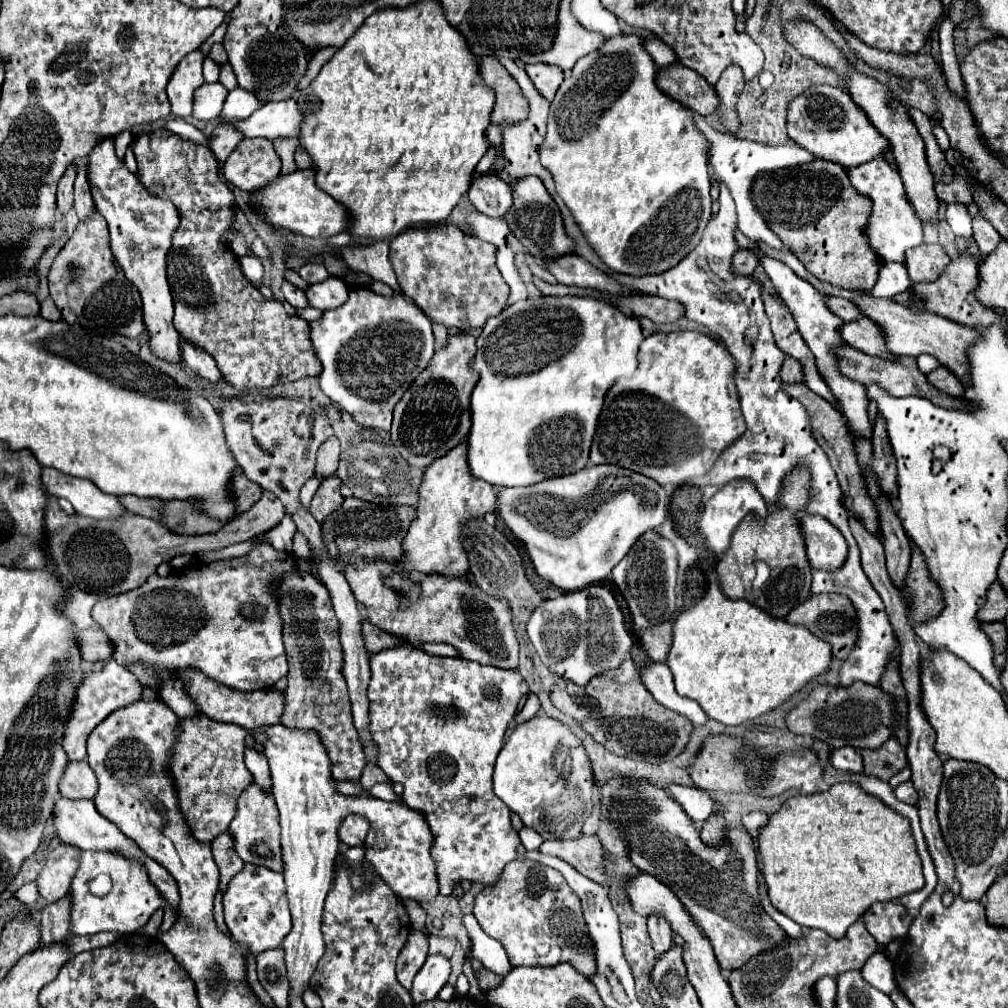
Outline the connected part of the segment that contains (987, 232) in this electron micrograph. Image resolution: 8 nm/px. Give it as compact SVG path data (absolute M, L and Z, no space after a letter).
M980 215L973 218L972 230L973 237L976 239L978 247L980 247L982 257L990 255L998 247L998 241L1002 239L1000 233Z

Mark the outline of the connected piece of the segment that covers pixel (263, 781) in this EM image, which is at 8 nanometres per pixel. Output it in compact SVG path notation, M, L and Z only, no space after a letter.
M246 747L244 761L246 761L246 767L250 769L250 773L254 775L254 781L262 787L268 787L270 785L270 771L268 771L268 761L266 761L264 753L256 751L252 747Z

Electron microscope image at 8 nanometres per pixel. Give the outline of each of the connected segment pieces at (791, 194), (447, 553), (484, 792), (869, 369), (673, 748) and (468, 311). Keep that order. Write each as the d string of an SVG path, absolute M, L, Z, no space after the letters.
M814 159L804 165L778 169L772 173L760 173L756 181L752 183L752 201L756 209L764 215L768 227L782 239L786 247L794 251L794 255L804 263L804 267L816 275L822 281L828 281L832 285L838 285L842 289L872 289L878 279L878 269L882 261L872 253L866 235L864 225L870 215L870 199L860 195L848 181L846 169L832 161Z
M466 443L456 445L426 469L424 481L420 485L420 503L416 507L418 517L412 521L408 535L404 539L406 553L400 557L404 571L416 569L422 573L442 573L450 577L464 577L468 573L468 559L462 547L460 529L466 519L484 517L484 513L494 511L498 495L490 483L470 477L466 463Z
M396 645L394 649L384 649L382 653L374 653L374 657L370 657L371 679L367 689L367 697L370 699L369 719L370 731L374 741L380 747L380 755L378 755L378 767L394 781L394 783L402 783L404 785L404 803L410 805L410 809L422 813L430 825L430 831L434 835L432 841L432 859L436 863L436 873L438 873L438 885L440 885L440 893L442 895L450 895L454 885L458 885L460 881L468 879L468 881L478 881L484 885L492 885L502 873L502 869L506 867L506 863L516 859L516 847L520 843L518 833L512 829L510 825L510 809L508 805L504 805L494 789L492 789L492 771L494 771L494 761L500 753L502 741L504 741L504 733L508 723L514 719L516 709L518 709L518 701L524 693L528 693L528 685L522 679L522 675L518 671L506 671L506 669L498 669L498 667L484 667L480 663L474 661L466 661L462 657L438 657L438 655L430 655L420 651L418 647L412 645Z
M842 345L836 349L836 365L838 365L838 371L852 379L852 381L858 381L862 385L872 385L876 383L878 387L882 387L886 393L890 393L892 397L906 397L906 395L918 395L918 397L926 397L930 399L934 405L938 407L946 407L946 409L958 409L962 405L962 399L954 399L954 397L948 397L946 393L934 389L928 381L926 381L926 375L916 367L916 359L914 357L906 357L906 355L898 355L894 359L886 359L886 357L874 357L874 355L866 355L850 345Z
M632 659L622 661L618 669L592 677L584 687L578 687L572 681L566 681L564 689L556 685L550 691L550 701L556 709L578 721L582 729L610 753L646 763L664 763L676 757L686 747L692 731L688 717L658 705L658 701L646 693Z
M454 225L406 229L390 241L390 261L400 289L434 321L462 331L480 329L506 305L508 285L496 267L496 247Z

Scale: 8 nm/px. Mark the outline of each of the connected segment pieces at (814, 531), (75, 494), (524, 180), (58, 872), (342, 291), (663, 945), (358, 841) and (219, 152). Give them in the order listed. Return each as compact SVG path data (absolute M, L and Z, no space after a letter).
M802 513L800 529L804 533L804 545L806 545L806 557L812 567L816 569L838 569L842 567L848 549L842 533L834 529L824 517Z
M44 467L42 483L50 495L68 499L78 515L86 515L92 519L110 519L122 517L126 513L118 497L102 493L92 481L66 475L58 469Z
M534 175L528 177L520 177L514 185L510 185L512 189L512 209L510 213L506 213L504 221L506 225L510 225L510 231L514 231L514 237L538 259L538 261L546 261L546 259L556 259L560 255L572 253L574 251L574 241L570 237L566 237L564 233L564 225L562 225L562 215L554 203L554 199L548 195L546 187L542 185L542 181Z
M60 843L46 857L46 863L36 877L38 893L46 901L46 905L56 903L64 895L68 895L70 881L78 869L78 853L80 853L80 849Z
M328 277L326 281L308 285L306 299L310 307L320 311L336 309L348 299L348 285L338 277Z
M650 917L648 919L648 935L652 939L652 947L656 953L656 959L672 947L672 929L662 917Z
M352 815L352 817L346 817L346 819L340 823L338 837L340 837L340 841L346 843L348 847L362 845L364 839L366 839L366 835L368 835L368 829L370 829L370 823L368 823L364 817Z
M216 125L216 129L208 137L208 147L214 153L214 157L222 163L240 141L242 135L236 129L230 129L230 125Z

